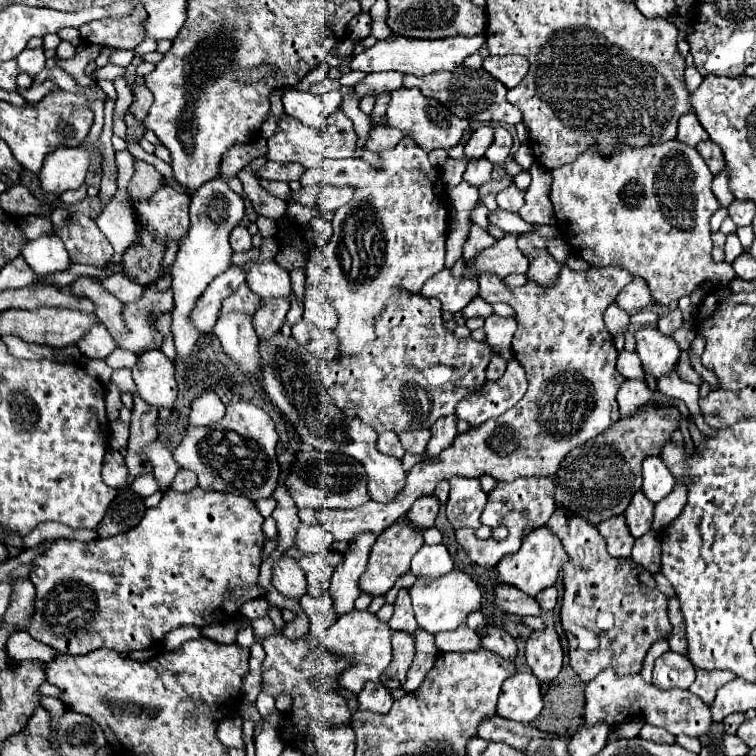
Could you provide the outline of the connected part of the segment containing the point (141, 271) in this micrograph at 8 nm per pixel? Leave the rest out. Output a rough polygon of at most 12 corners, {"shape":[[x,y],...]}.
{"shape":[[139,229],[141,245],[125,251],[121,265],[139,285],[163,275],[165,247]]}

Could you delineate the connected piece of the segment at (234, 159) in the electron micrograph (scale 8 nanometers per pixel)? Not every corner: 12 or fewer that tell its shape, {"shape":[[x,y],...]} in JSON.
{"shape":[[265,139],[235,145],[219,167],[221,177],[233,177],[249,161],[267,153]]}

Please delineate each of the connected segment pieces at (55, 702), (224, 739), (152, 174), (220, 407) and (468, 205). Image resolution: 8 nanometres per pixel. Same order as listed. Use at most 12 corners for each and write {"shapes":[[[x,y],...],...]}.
{"shapes":[[[43,697],[41,707],[52,716],[54,734],[58,729],[59,715],[65,713],[65,705],[55,697]],[[239,716],[226,718],[217,737],[228,748],[244,748]],[[137,159],[127,193],[133,205],[161,185],[155,167]],[[207,391],[191,403],[189,423],[211,425],[225,415],[219,395]],[[461,181],[449,191],[455,211],[471,211],[479,201],[477,187]]]}

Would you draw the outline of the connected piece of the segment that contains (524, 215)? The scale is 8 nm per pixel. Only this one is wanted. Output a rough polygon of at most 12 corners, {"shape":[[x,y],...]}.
{"shape":[[529,169],[533,181],[517,215],[533,225],[553,225],[549,171]]}

